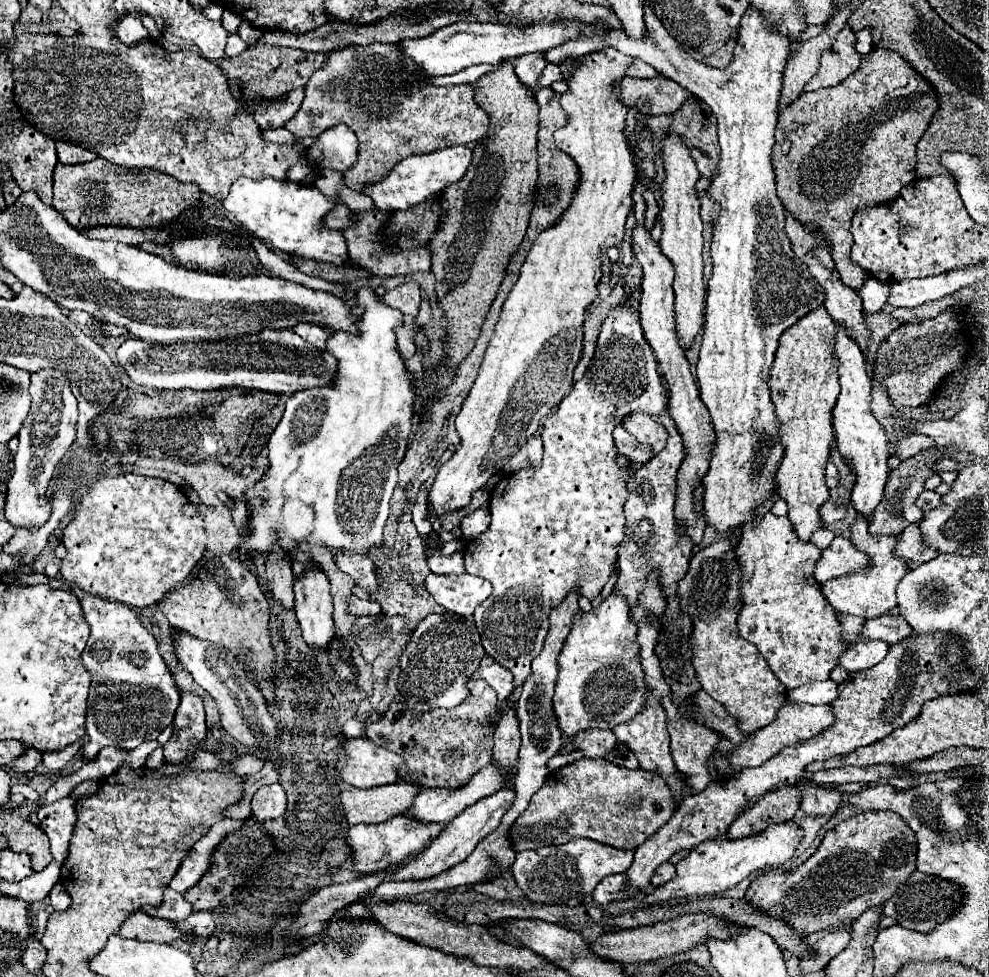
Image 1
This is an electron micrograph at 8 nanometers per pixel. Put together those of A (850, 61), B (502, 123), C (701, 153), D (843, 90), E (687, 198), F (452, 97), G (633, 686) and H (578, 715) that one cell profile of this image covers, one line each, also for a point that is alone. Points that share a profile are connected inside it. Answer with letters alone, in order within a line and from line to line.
A
B
C
D
E
F
G H

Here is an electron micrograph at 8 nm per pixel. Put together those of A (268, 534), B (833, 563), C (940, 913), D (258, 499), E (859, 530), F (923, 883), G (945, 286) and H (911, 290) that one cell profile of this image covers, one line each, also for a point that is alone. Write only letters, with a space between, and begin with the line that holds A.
A D
B
C F
E
G H

